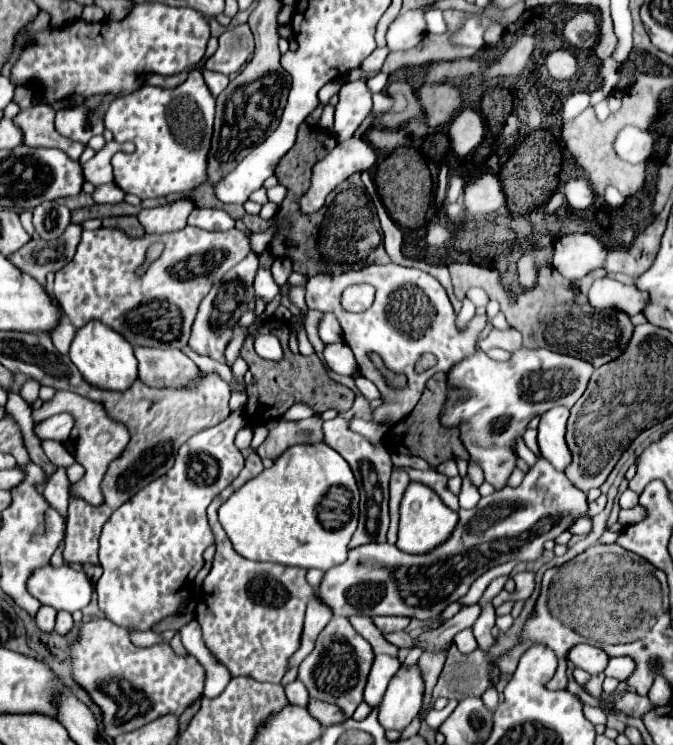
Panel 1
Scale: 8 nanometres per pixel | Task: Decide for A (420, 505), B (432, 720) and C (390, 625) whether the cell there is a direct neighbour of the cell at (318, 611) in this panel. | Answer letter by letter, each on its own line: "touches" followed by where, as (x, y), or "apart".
A: apart
B: apart
C: apart

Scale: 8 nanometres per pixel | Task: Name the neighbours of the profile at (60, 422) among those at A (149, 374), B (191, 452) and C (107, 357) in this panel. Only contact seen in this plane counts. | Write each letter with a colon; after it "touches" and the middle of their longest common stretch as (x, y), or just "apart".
A: apart
B: apart
C: apart

